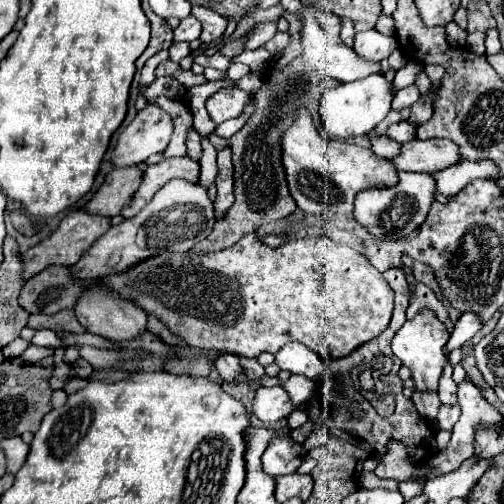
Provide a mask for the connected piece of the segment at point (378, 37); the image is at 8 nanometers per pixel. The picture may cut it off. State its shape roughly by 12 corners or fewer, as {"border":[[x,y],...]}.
{"border":[[373,30],[357,32],[353,48],[379,62],[389,58],[397,40]]}

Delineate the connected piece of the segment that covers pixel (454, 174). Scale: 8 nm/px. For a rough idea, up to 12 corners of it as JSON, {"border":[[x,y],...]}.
{"border":[[461,160],[433,178],[453,198],[477,178],[499,178],[493,160]]}

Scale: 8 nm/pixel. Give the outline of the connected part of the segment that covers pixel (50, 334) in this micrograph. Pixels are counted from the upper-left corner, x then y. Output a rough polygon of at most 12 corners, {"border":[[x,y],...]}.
{"border":[[36,331],[31,342],[39,347],[61,346],[57,333]]}

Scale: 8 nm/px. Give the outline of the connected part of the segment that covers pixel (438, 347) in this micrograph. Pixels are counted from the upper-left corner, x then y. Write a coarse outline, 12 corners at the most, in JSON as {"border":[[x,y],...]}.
{"border":[[429,308],[407,320],[391,350],[413,392],[437,392],[445,324]]}

